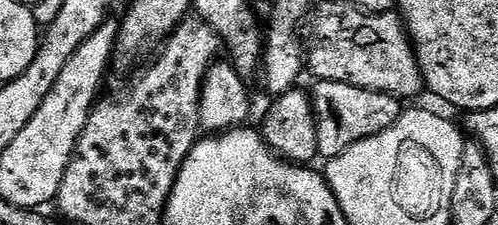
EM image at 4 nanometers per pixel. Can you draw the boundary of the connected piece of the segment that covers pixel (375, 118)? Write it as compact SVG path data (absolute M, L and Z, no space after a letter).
M318 81L313 85L314 116L318 118L318 153L326 161L344 153L344 149L356 145L356 141L384 133L384 129L393 125L404 110L397 97L383 91L360 89L356 85L336 81Z

